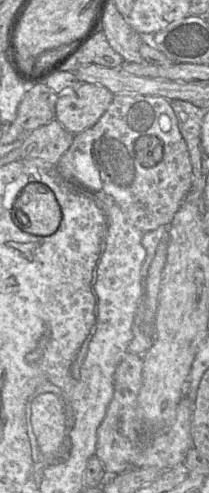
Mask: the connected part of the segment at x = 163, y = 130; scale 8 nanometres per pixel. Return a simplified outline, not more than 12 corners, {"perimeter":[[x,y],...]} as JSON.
{"perimeter":[[115,95],[57,170],[144,234],[186,200],[170,100]]}

